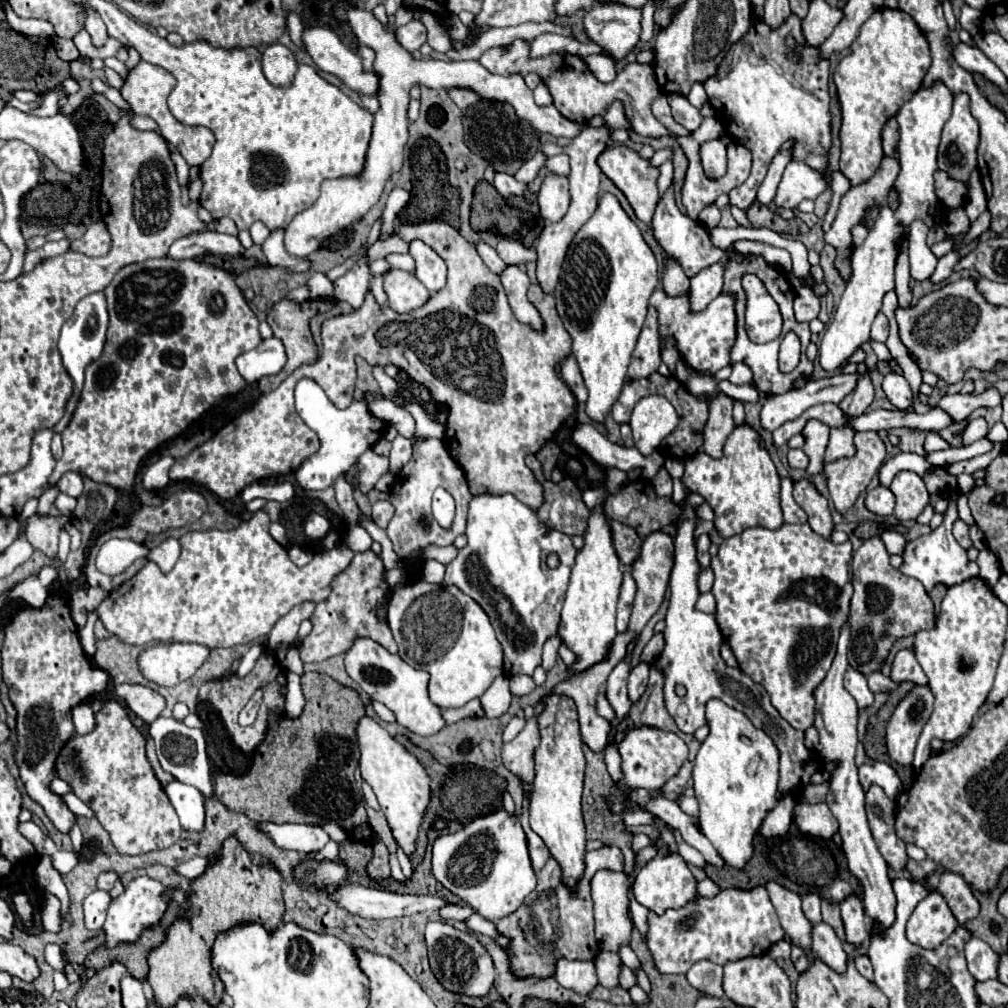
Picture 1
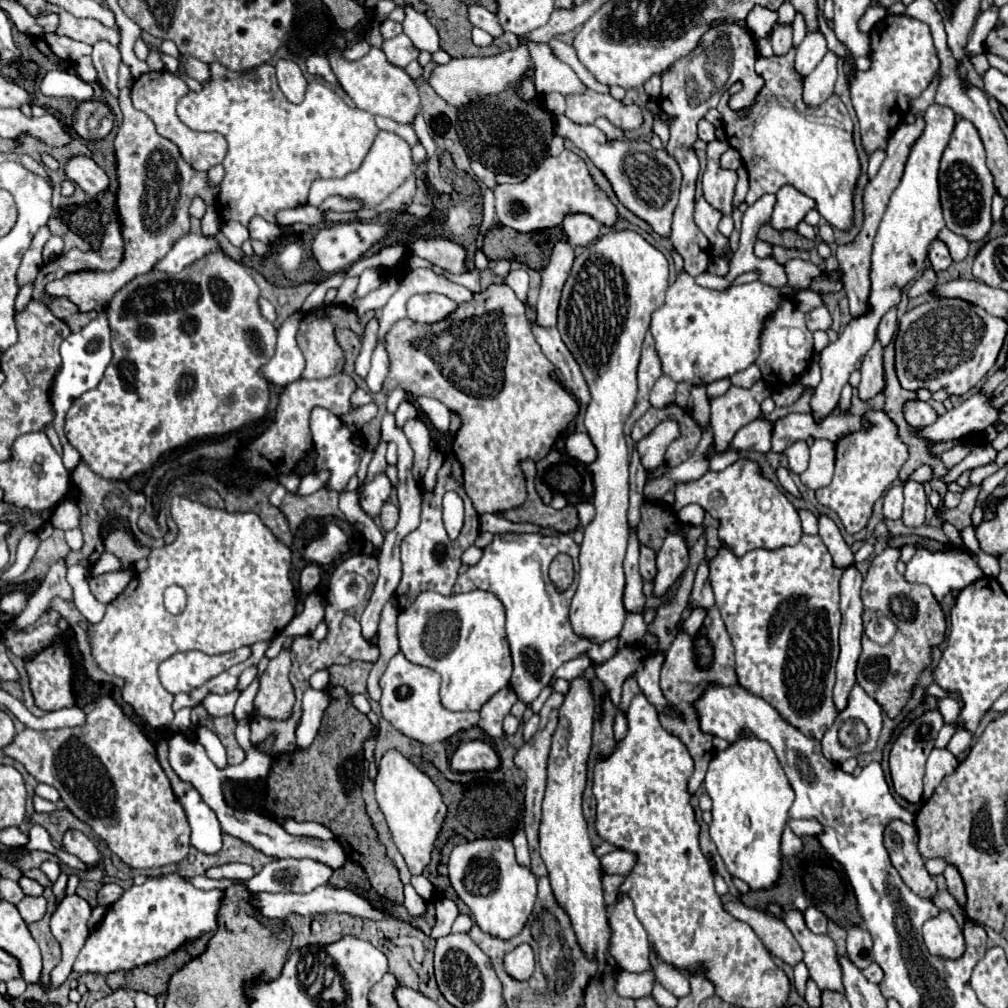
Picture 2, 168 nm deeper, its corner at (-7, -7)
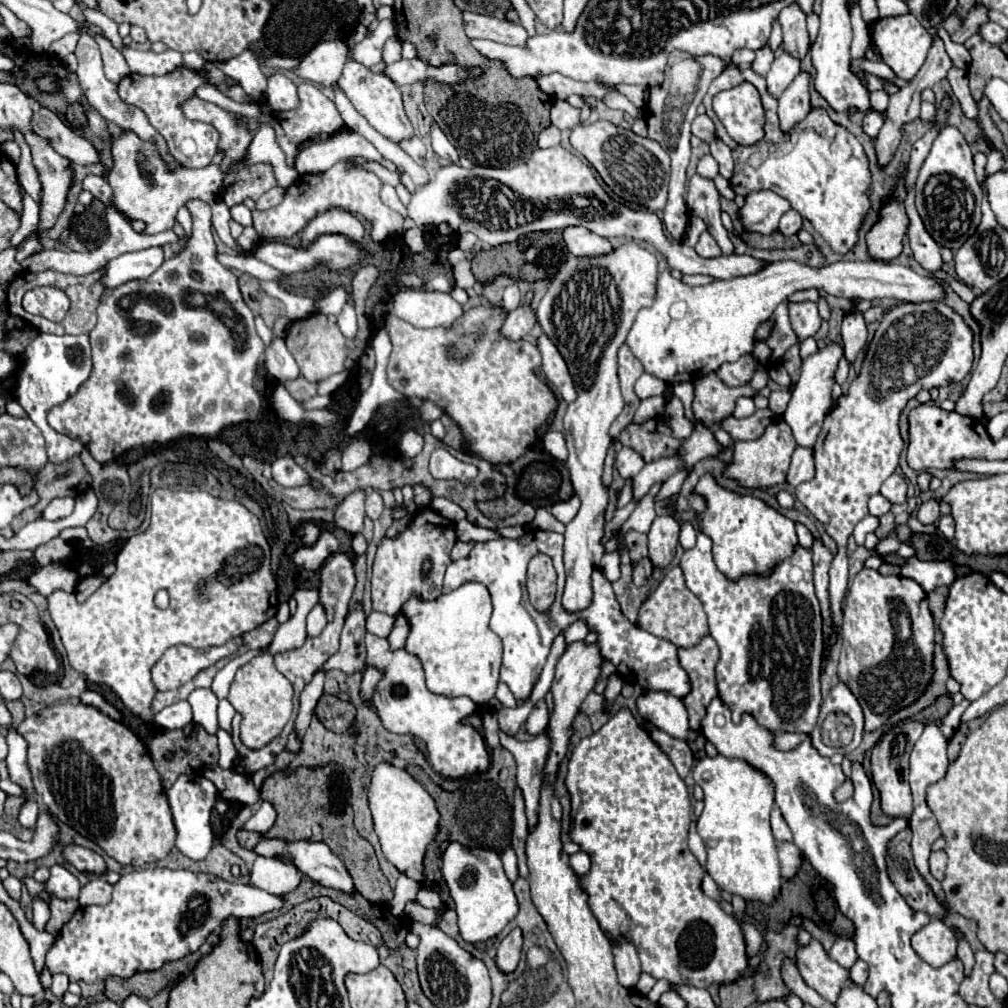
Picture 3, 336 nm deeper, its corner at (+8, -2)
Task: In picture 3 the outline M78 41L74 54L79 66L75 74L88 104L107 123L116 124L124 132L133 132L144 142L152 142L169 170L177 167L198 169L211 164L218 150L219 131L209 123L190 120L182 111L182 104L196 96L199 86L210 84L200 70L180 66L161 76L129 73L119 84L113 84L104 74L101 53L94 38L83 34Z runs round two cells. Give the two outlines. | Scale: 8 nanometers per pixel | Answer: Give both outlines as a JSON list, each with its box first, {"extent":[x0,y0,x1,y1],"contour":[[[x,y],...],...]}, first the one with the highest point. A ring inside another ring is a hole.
[{"extent":[75,34,180,170],"contour":[[[83,34],[79,36],[79,42],[75,48],[75,56],[78,60],[79,66],[75,72],[78,77],[81,90],[87,98],[87,102],[91,107],[99,112],[99,114],[106,120],[107,123],[112,122],[116,124],[124,132],[133,132],[136,134],[140,140],[144,142],[152,142],[156,146],[161,160],[165,162],[169,170],[176,169],[180,167],[177,160],[169,153],[168,144],[163,138],[162,134],[157,132],[156,128],[151,126],[147,116],[136,106],[130,104],[125,104],[118,95],[118,84],[113,84],[104,74],[104,65],[101,59],[101,53],[99,51],[97,42],[91,36]]]},{"extent":[118,66,220,168],"contour":[[[180,66],[161,76],[129,73],[118,84],[118,95],[125,104],[136,106],[147,116],[151,126],[165,138],[169,153],[180,167],[205,168],[217,153],[220,135],[211,124],[190,120],[182,111],[182,104],[196,96],[199,86],[209,85],[208,78],[200,70]]]}]

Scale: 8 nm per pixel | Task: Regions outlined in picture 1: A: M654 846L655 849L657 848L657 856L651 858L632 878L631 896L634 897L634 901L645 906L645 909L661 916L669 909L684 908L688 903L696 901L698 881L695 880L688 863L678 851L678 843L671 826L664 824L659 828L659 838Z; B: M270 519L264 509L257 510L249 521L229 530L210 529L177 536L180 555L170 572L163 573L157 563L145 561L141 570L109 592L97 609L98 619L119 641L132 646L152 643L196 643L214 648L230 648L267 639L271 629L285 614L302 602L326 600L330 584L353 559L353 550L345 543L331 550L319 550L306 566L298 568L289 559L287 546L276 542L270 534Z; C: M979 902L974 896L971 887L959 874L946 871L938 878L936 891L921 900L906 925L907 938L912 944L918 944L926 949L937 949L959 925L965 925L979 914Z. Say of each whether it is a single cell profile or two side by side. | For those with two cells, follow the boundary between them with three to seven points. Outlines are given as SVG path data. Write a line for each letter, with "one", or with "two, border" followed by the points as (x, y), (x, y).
A: one
B: one
C: two, border (936, 891), (946, 901), (952, 916), (959, 924)

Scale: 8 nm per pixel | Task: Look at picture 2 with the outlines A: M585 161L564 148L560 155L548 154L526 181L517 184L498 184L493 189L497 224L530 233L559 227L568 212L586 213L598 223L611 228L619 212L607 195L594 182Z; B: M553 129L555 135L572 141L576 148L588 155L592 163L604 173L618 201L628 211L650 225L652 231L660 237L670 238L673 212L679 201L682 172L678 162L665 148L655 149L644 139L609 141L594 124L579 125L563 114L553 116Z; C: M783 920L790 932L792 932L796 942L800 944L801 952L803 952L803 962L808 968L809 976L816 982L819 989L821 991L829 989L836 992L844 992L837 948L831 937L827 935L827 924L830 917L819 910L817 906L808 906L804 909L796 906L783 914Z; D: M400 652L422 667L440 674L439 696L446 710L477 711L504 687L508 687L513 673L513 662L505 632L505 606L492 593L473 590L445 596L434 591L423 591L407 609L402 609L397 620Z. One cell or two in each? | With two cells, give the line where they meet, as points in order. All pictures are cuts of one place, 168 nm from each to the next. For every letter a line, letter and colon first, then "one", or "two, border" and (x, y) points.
A: one
B: one
C: two, border (803, 909), (804, 923), (813, 932), (826, 934)
D: one

